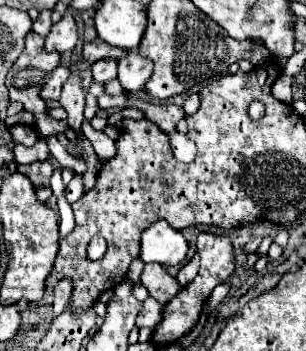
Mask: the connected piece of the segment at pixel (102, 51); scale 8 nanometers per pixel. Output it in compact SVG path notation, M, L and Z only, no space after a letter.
M94 39L92 43L84 43L84 59L88 63L96 63L98 59L120 59L120 57L126 57L126 49L118 49L118 47L112 47L112 45L106 45L102 39Z

